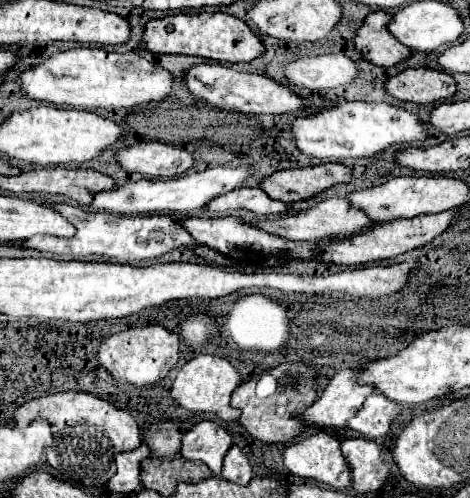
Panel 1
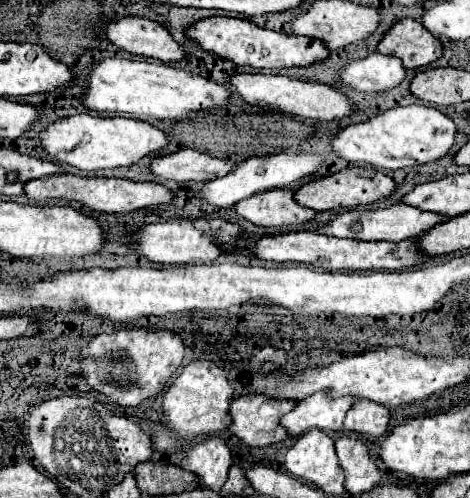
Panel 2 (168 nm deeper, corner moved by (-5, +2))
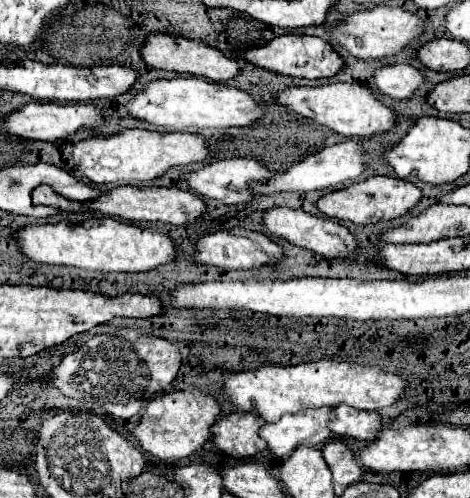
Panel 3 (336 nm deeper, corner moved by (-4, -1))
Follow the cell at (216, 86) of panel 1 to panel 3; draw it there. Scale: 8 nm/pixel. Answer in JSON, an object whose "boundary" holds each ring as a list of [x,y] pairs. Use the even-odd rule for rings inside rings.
{"boundary":[[[332,83],[324,87],[286,87],[274,95],[278,105],[316,121],[346,137],[370,137],[374,133],[384,133],[392,129],[396,117],[390,107],[380,103],[370,89],[356,83]]]}

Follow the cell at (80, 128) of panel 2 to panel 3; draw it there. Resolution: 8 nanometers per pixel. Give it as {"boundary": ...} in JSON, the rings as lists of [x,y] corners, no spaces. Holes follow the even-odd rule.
{"boundary":[[[126,129],[114,135],[96,135],[74,143],[72,159],[76,169],[96,185],[128,185],[150,181],[166,173],[168,167],[186,167],[194,161],[210,161],[212,151],[204,139],[192,133],[158,133],[146,129]]]}

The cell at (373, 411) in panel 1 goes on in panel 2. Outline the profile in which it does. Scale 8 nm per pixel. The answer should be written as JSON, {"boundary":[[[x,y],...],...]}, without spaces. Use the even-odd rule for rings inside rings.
{"boundary":[[[355,400],[345,416],[343,426],[351,432],[367,436],[383,436],[389,424],[389,410],[371,400]]]}

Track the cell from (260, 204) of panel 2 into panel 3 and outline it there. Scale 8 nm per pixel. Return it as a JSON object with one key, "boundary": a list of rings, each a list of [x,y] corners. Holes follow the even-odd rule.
{"boundary":[[[270,207],[262,213],[262,223],[270,235],[286,239],[294,245],[312,249],[328,259],[330,257],[348,259],[348,257],[354,257],[356,253],[356,239],[350,235],[350,231],[344,225],[340,225],[336,219],[330,219],[330,217],[316,217],[302,209],[290,209],[290,207]]]}

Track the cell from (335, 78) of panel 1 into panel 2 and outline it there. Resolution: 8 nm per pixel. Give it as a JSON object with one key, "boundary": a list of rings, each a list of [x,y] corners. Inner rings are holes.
{"boundary":[[[373,52],[363,60],[347,64],[341,70],[341,78],[355,90],[385,92],[401,84],[405,78],[405,68],[401,66],[399,58]]]}

